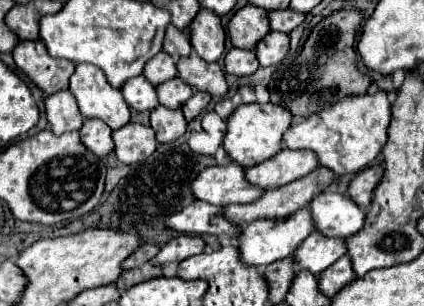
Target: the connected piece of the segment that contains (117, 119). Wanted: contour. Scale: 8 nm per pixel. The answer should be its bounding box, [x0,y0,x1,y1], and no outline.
[70,63,130,129]

